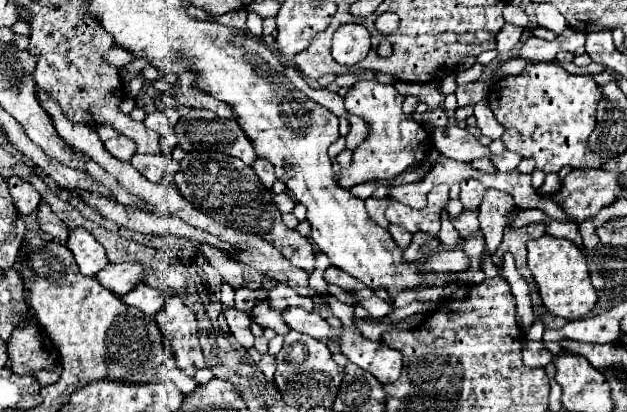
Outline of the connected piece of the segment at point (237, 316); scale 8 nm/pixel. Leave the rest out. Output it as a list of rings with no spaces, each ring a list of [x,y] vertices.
[[[224,308],[224,316],[226,316],[226,322],[230,326],[230,332],[234,334],[234,338],[244,346],[244,348],[252,348],[254,344],[254,336],[250,332],[250,314],[248,312],[242,312],[238,308]]]

